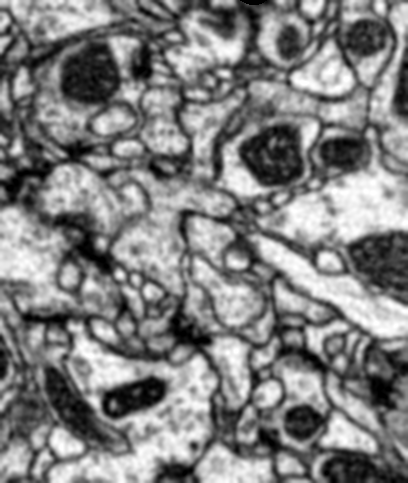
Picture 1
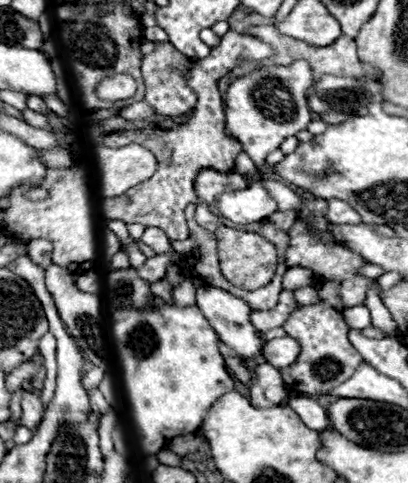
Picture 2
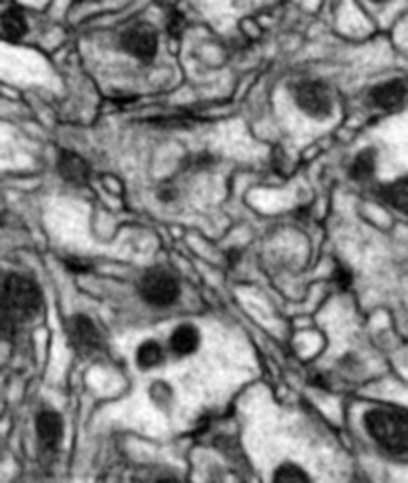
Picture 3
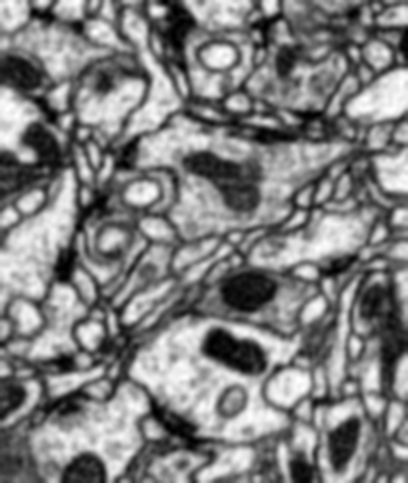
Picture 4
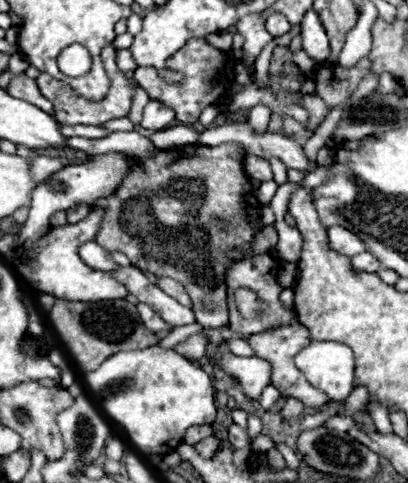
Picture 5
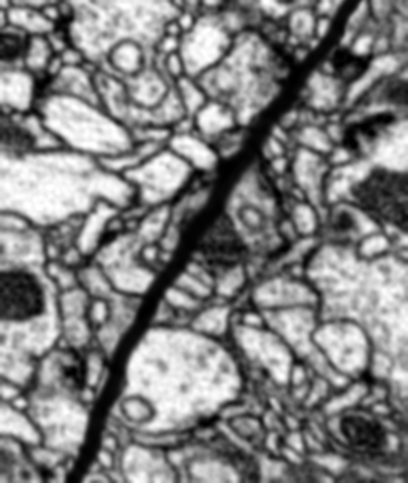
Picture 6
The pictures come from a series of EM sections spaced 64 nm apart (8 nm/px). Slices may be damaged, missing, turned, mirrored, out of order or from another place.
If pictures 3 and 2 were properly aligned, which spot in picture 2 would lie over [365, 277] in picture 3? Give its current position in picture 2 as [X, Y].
[340, 280]

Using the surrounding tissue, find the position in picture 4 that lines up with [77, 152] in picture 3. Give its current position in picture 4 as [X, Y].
[345, 169]

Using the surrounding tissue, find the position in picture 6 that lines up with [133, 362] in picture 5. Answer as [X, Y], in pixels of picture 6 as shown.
[157, 337]

